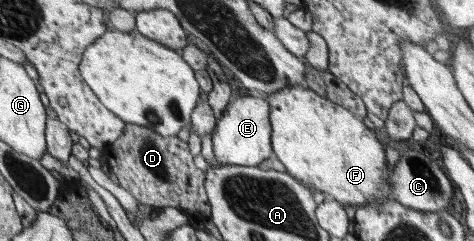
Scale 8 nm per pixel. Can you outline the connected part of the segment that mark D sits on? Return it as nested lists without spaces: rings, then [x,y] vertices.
[[[127,124],[124,136],[103,150],[109,169],[116,176],[118,185],[135,200],[156,211],[176,208],[184,213],[193,212],[201,220],[210,217],[211,203],[207,195],[207,170],[200,170],[194,163],[191,145],[178,137],[164,137],[144,125]]]

